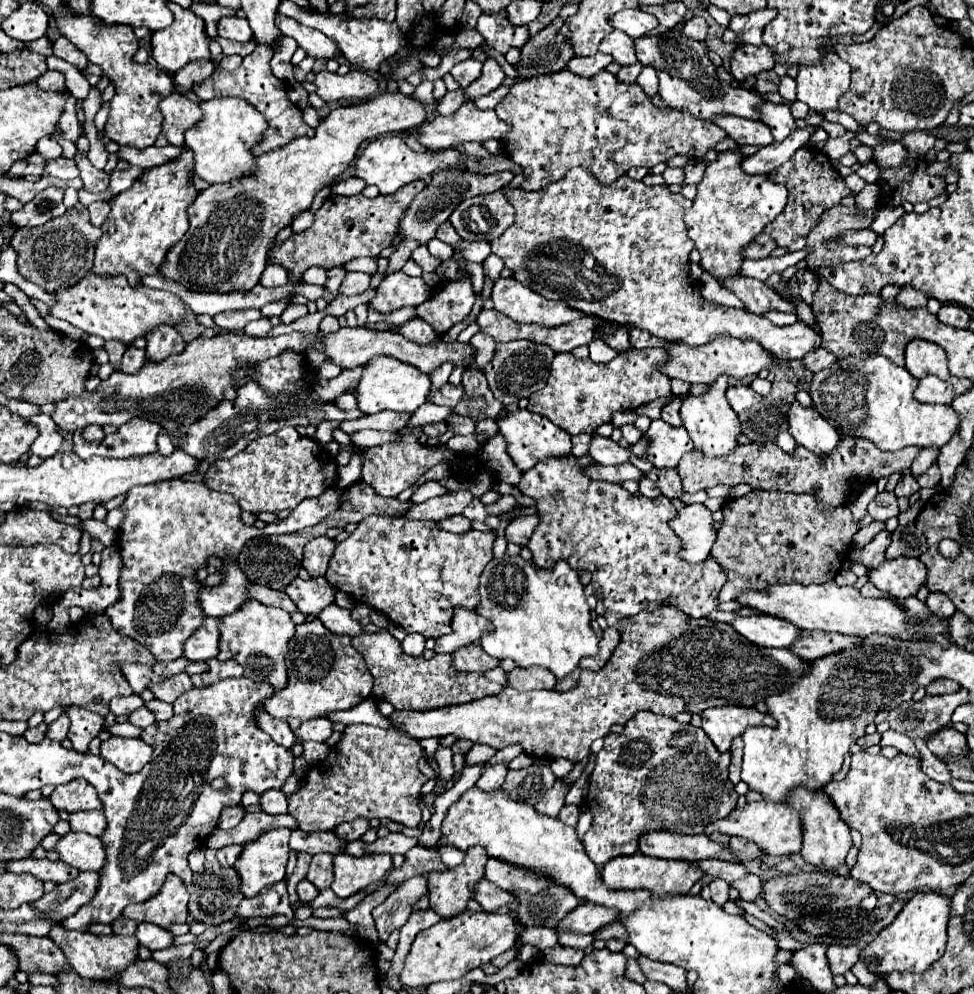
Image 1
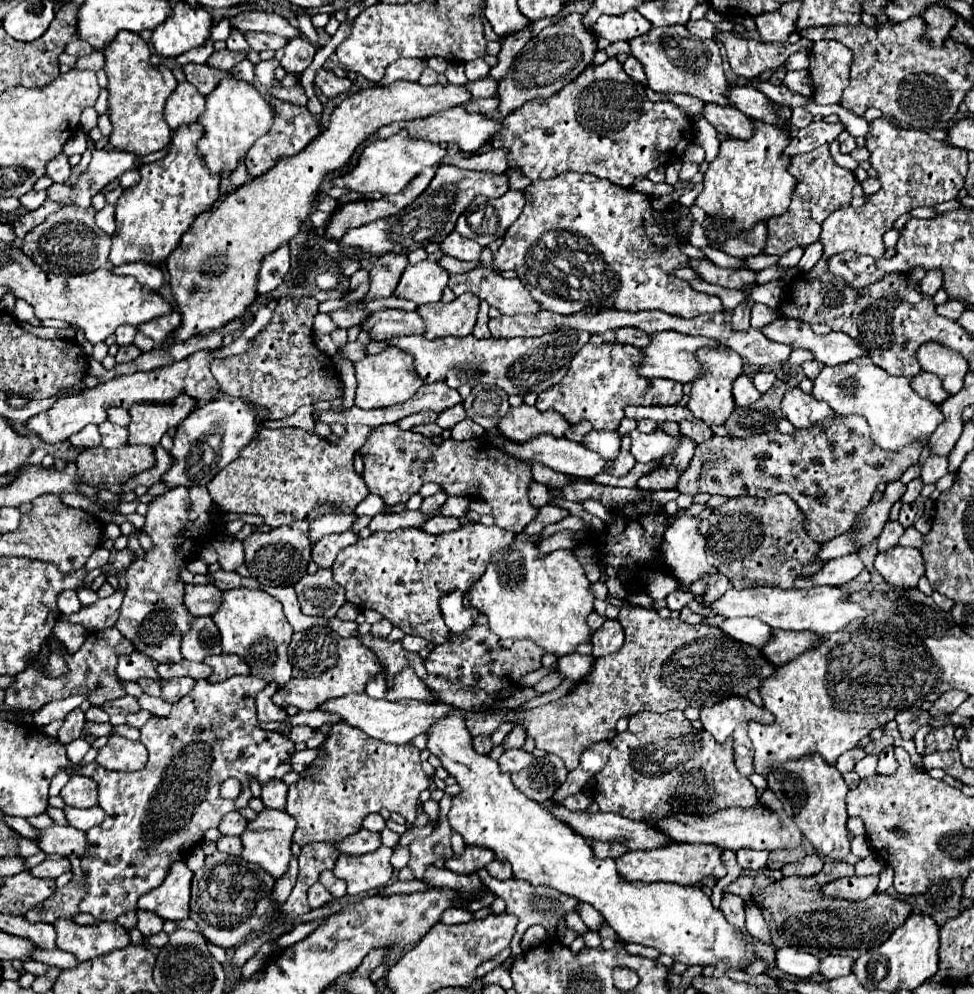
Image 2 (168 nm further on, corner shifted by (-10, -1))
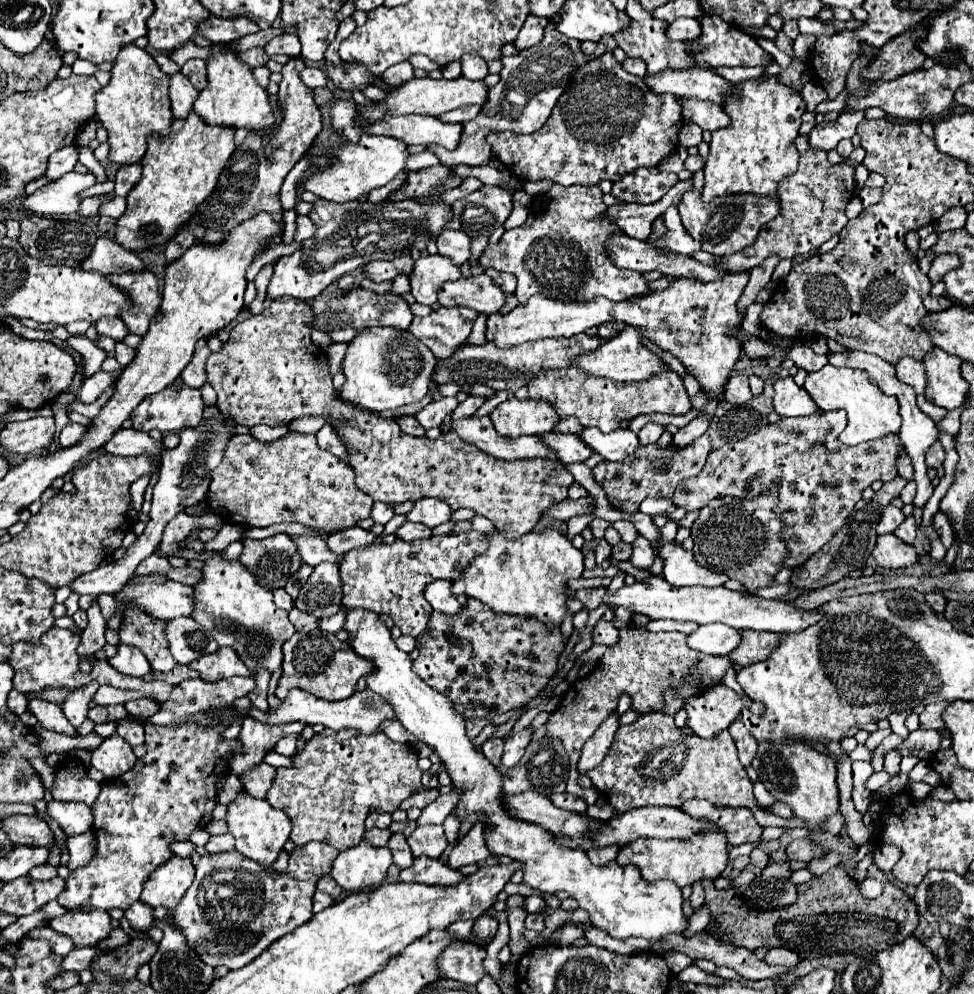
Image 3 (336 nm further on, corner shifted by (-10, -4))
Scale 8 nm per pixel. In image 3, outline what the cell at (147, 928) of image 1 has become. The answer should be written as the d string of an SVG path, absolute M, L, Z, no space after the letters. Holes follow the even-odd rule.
M136 901L134 905L130 905L130 909L124 911L124 917L130 921L130 925L134 929L150 929L152 927L152 921L154 921L154 915L152 915L152 907L142 903L142 901Z

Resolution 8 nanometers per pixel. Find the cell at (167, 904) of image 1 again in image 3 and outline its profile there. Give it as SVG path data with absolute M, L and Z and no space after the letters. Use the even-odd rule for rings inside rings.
M172 855L166 865L160 865L144 883L140 901L150 907L174 909L194 881L194 865L190 857Z

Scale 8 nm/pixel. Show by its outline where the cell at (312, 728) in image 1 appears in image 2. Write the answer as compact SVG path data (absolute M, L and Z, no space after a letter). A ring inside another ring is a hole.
M294 726L292 732L290 732L290 740L292 742L306 742L314 736L316 728L310 728L310 726Z

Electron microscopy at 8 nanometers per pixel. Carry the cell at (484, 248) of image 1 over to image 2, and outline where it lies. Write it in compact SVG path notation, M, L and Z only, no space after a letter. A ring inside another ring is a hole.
M452 232L450 236L446 236L444 242L440 244L440 248L444 254L450 254L450 256L454 256L458 260L466 260L466 262L480 260L480 252L482 252L482 246L460 236L458 232Z

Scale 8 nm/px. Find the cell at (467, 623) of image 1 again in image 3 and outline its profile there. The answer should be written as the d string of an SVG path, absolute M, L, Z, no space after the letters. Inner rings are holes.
M434 581L434 583L426 585L424 597L434 609L438 609L442 613L458 613L462 609L462 603L458 597L452 595L450 587L452 587L450 581Z

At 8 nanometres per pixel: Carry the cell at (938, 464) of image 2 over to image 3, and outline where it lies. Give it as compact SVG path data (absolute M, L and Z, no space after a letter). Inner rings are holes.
M934 441L934 445L928 449L928 453L926 453L926 465L928 467L934 467L934 469L938 469L938 467L942 467L942 463L944 463L944 447L942 447L942 443L940 441Z

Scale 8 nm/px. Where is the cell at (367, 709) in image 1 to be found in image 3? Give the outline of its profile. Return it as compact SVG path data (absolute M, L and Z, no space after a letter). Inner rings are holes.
M246 717L242 723L242 731L238 735L238 741L242 741L242 753L234 753L234 761L230 761L230 771L234 775L242 775L244 771L252 769L254 765L258 765L262 761L262 757L274 747L274 743L286 735L298 735L302 729L306 727L306 723L286 723L286 725L266 725L260 723L252 717Z

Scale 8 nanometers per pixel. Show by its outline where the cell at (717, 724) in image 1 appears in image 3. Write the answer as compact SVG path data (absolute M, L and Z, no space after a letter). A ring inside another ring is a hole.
M714 685L710 693L702 693L702 697L692 697L684 703L684 709L688 713L686 723L698 737L710 739L718 731L728 729L728 725L740 717L740 711L744 707L754 709L758 705L760 703L744 699L726 685Z

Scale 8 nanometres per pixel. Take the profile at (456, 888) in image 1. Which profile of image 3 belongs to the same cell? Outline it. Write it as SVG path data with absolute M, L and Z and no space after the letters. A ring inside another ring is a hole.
M474 825L452 849L450 857L448 857L448 865L452 869L458 869L462 865L470 865L470 863L478 863L490 857L490 851L486 849L486 841L484 841L484 829L482 825Z

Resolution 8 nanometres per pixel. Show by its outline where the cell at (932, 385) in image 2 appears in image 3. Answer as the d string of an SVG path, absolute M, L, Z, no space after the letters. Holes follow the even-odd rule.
M902 357L902 361L898 361L898 365L894 365L894 369L896 369L896 375L902 383L914 387L916 393L924 393L926 375L924 375L922 361L916 361L912 357Z

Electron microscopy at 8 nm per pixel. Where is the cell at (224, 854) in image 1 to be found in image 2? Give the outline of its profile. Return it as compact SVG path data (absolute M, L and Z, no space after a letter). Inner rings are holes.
M222 836L216 844L218 844L218 850L226 852L226 854L240 856L240 852L242 852L242 842L236 836Z

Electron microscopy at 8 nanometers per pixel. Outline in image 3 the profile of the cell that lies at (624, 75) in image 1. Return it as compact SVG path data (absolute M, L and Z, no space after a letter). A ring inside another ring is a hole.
M626 59L624 63L622 63L622 67L628 71L628 73L632 73L632 75L638 75L638 77L644 77L646 75L646 63L642 61L642 59Z

